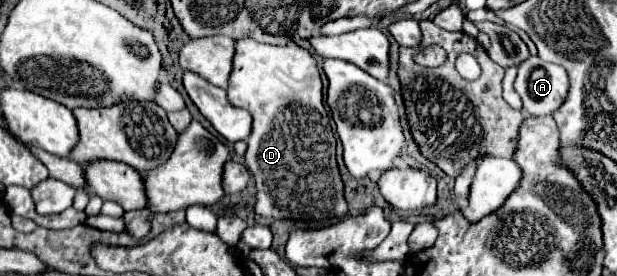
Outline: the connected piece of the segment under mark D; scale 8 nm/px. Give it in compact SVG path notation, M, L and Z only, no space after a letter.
M251 38L235 42L233 70L229 74L227 98L231 106L245 108L253 116L253 130L247 140L245 164L257 182L255 214L269 218L291 218L291 220L325 220L333 216L345 216L347 204L343 198L343 182L335 162L335 134L329 126L329 118L323 106L321 76L315 58L309 50L297 44L271 46Z

